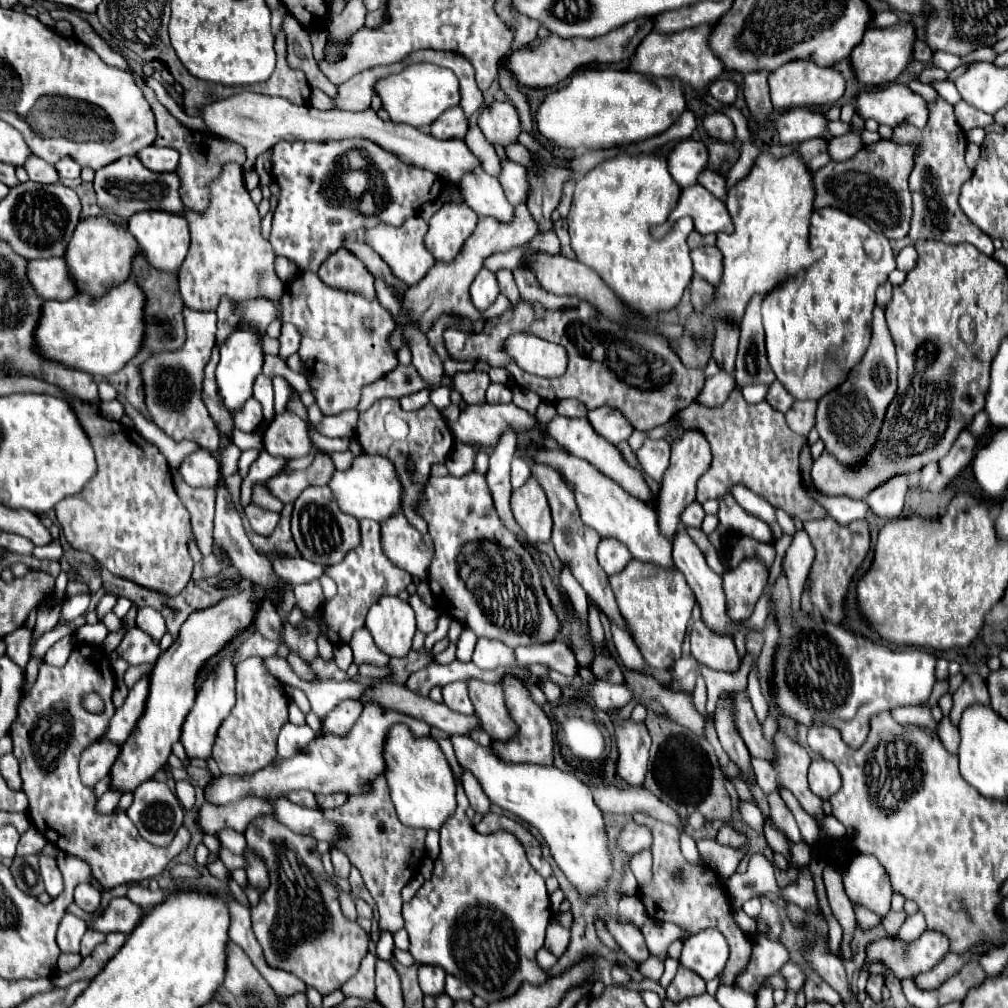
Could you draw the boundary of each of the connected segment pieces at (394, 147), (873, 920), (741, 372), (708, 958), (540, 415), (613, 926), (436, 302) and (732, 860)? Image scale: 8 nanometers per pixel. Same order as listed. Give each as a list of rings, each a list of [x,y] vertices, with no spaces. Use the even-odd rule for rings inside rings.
[[[243,91],[239,95],[227,97],[223,101],[215,101],[211,105],[205,105],[203,109],[203,119],[207,123],[207,129],[221,135],[229,137],[231,141],[239,143],[247,151],[247,161],[242,167],[245,173],[253,167],[253,161],[257,155],[265,153],[279,141],[333,141],[333,139],[369,139],[399,157],[407,165],[415,165],[421,169],[429,169],[437,173],[441,179],[459,183],[459,177],[465,173],[473,173],[477,167],[481,167],[479,157],[473,155],[469,145],[463,139],[447,139],[439,141],[427,133],[421,133],[419,129],[411,129],[409,125],[403,123],[393,123],[393,121],[383,121],[371,107],[365,111],[341,111],[341,109],[329,109],[329,111],[319,111],[315,107],[307,105],[293,105],[287,99],[279,97],[267,97],[259,93],[249,93]]]
[[[857,907],[855,915],[857,915],[857,921],[861,923],[863,929],[869,929],[869,927],[875,927],[875,925],[881,923],[881,917],[877,913],[873,913],[873,911],[867,911],[865,907]]]
[[[753,295],[741,319],[741,341],[737,353],[737,387],[775,381],[775,373],[767,361],[765,329],[761,321],[761,295]]]
[[[703,929],[685,941],[679,963],[709,981],[723,971],[727,957],[729,945],[719,929]]]
[[[541,401],[535,416],[542,425],[545,425],[552,420],[556,414],[556,405],[547,403],[547,401]]]
[[[607,917],[607,929],[613,935],[613,939],[617,941],[617,945],[637,963],[647,961],[647,957],[651,955],[647,945],[645,945],[645,937],[643,933],[631,925],[631,923],[621,923],[617,917]]]
[[[519,205],[515,209],[515,221],[511,225],[503,225],[491,217],[485,217],[479,221],[475,233],[465,241],[463,249],[455,255],[453,261],[449,263],[435,263],[427,275],[423,277],[423,281],[419,281],[417,285],[409,287],[403,299],[403,313],[407,313],[407,317],[413,317],[415,325],[419,327],[419,331],[427,333],[429,327],[433,325],[433,321],[437,317],[441,317],[443,313],[461,313],[463,317],[469,317],[475,323],[475,319],[493,319],[503,315],[505,311],[511,311],[513,305],[507,303],[507,299],[503,299],[501,295],[497,297],[497,301],[491,305],[486,311],[481,313],[471,305],[471,295],[469,295],[469,287],[475,279],[475,275],[479,273],[479,269],[483,267],[485,257],[489,257],[491,253],[497,251],[509,251],[513,247],[521,247],[525,243],[529,243],[533,237],[537,235],[537,225],[535,221],[531,221],[531,215],[527,213],[525,205]]]
[[[711,839],[697,841],[697,847],[699,847],[707,867],[713,869],[719,877],[725,877],[725,879],[729,879],[735,873],[741,857],[747,851],[747,847],[731,849],[731,847],[723,847],[723,845],[719,845],[717,841],[711,841]]]

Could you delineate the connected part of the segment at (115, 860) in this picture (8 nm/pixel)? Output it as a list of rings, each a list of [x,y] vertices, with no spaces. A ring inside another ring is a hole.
[[[79,645],[71,651],[67,663],[63,667],[47,667],[45,663],[39,667],[39,677],[35,681],[35,685],[31,687],[29,695],[25,697],[25,703],[19,705],[19,713],[17,719],[11,725],[11,737],[13,737],[13,753],[19,759],[21,765],[21,779],[23,779],[23,791],[29,797],[29,817],[33,821],[33,825],[59,849],[63,849],[65,853],[77,855],[83,861],[87,861],[93,869],[93,875],[97,877],[97,881],[101,883],[101,887],[115,887],[119,883],[139,883],[143,879],[151,879],[155,875],[159,875],[163,871],[163,867],[167,865],[173,857],[176,857],[185,850],[191,840],[189,831],[183,826],[177,830],[176,837],[171,842],[171,847],[155,847],[151,843],[147,843],[143,837],[139,837],[139,831],[135,829],[135,825],[131,823],[131,819],[125,813],[117,813],[117,815],[103,815],[99,817],[93,811],[95,805],[95,797],[93,797],[93,789],[87,789],[81,781],[79,781],[79,753],[95,743],[97,739],[103,737],[109,719],[113,717],[113,703],[111,703],[111,695],[115,691],[115,675],[111,669],[111,663],[107,659],[105,653],[101,653],[103,649],[95,647],[95,645]],[[87,693],[97,693],[103,703],[105,709],[103,713],[89,713],[87,709],[83,709],[83,697]]]

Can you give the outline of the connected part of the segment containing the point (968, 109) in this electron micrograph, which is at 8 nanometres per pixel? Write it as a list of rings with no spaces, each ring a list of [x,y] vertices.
[[[959,101],[955,105],[955,117],[957,117],[961,129],[965,129],[965,131],[969,131],[973,127],[987,127],[987,125],[993,125],[995,123],[993,115],[983,113],[983,111],[967,105],[965,101]]]

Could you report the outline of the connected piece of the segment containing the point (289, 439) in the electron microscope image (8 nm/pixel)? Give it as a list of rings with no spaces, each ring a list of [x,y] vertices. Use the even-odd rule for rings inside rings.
[[[293,413],[275,415],[263,433],[263,445],[267,453],[285,459],[305,457],[313,449],[305,421]]]

